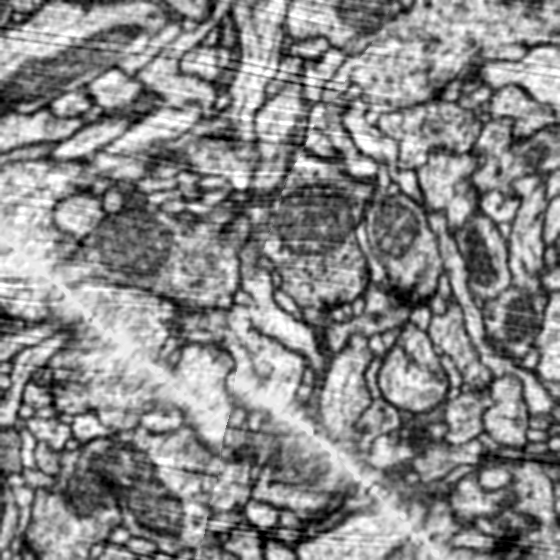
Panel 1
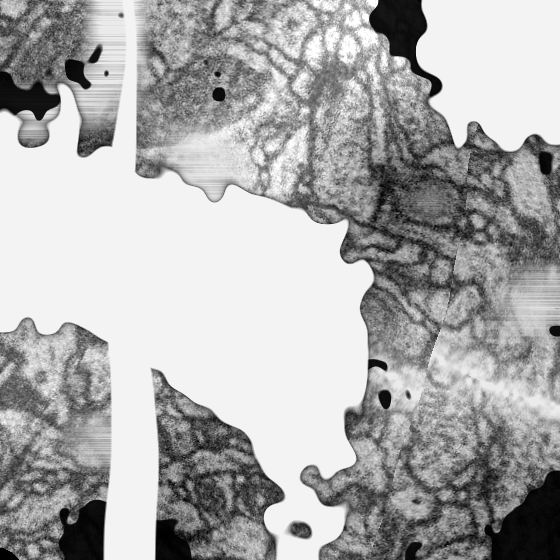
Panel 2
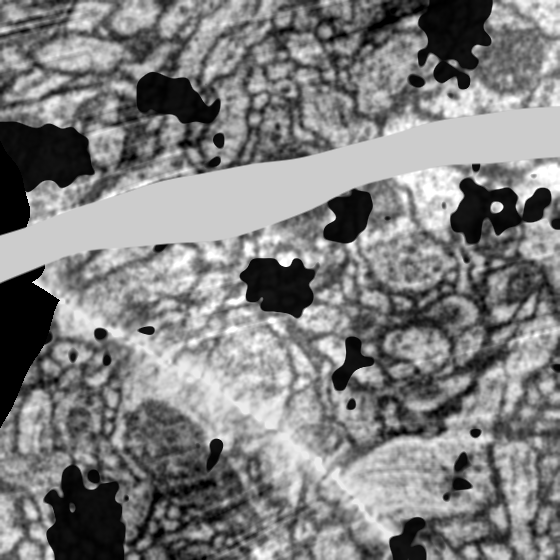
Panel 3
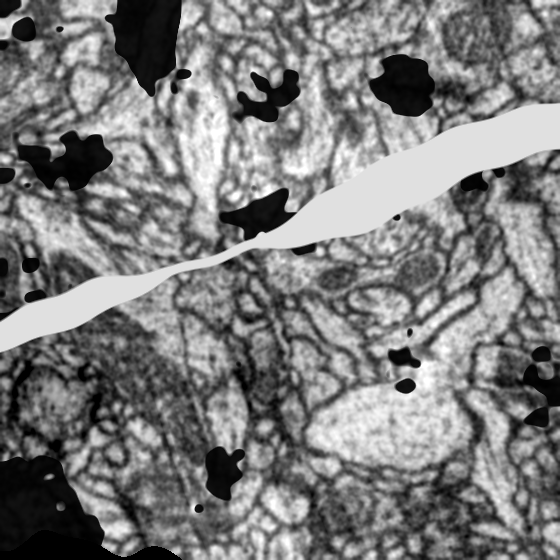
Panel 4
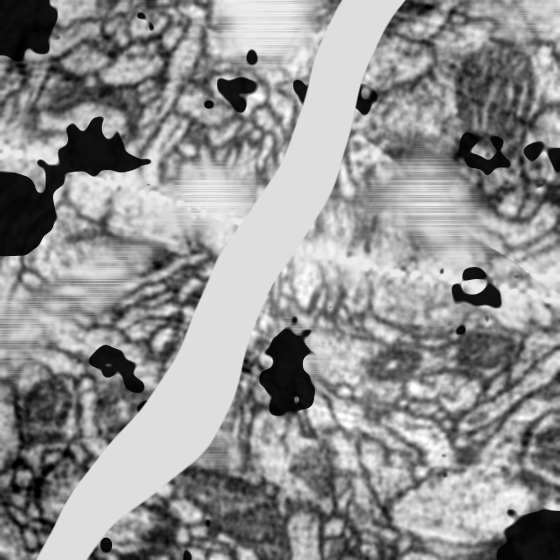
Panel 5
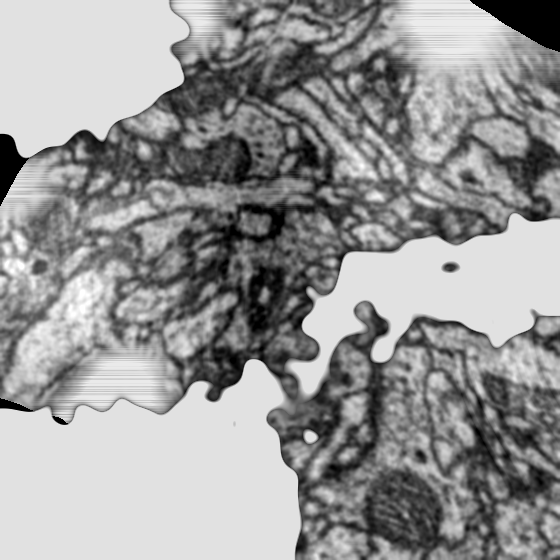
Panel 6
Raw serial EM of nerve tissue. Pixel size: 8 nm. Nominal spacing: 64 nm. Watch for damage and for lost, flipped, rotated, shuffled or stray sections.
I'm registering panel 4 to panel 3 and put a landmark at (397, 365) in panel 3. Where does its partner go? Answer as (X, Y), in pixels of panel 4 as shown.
(358, 317)

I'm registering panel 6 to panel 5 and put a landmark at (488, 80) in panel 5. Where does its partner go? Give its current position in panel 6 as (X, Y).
(413, 509)

